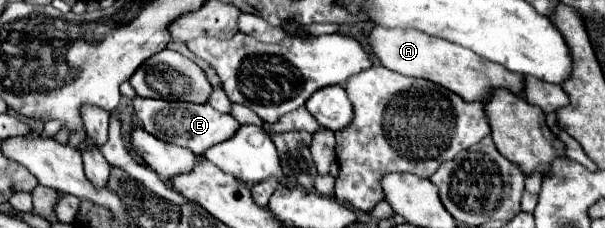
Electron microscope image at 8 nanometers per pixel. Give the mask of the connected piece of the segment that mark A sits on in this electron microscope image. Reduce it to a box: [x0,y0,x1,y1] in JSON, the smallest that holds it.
[368,27,522,101]

